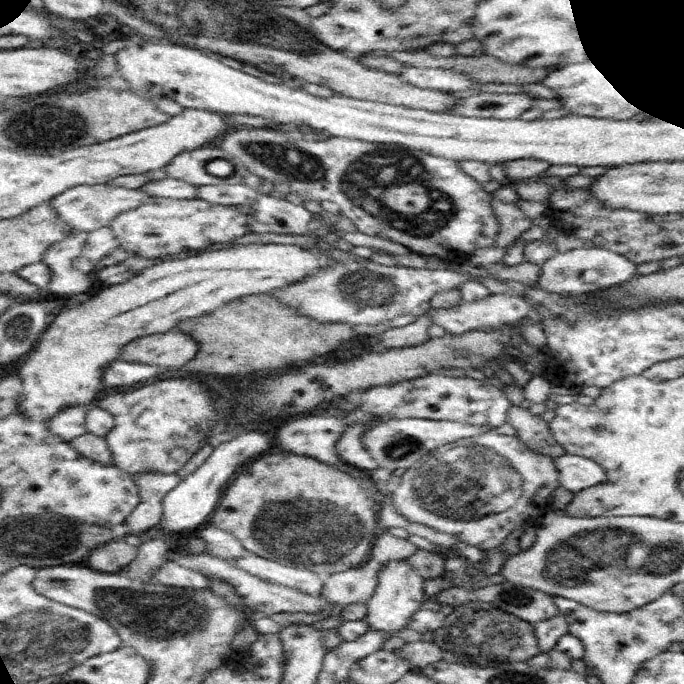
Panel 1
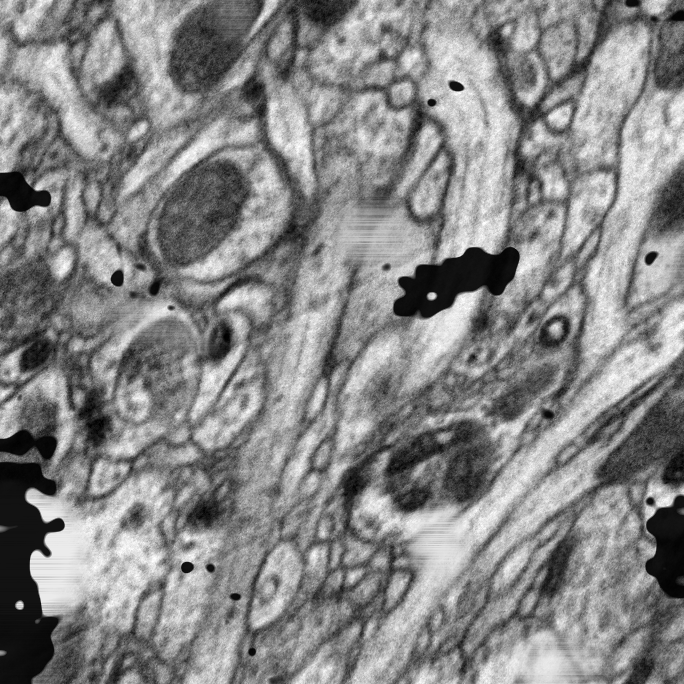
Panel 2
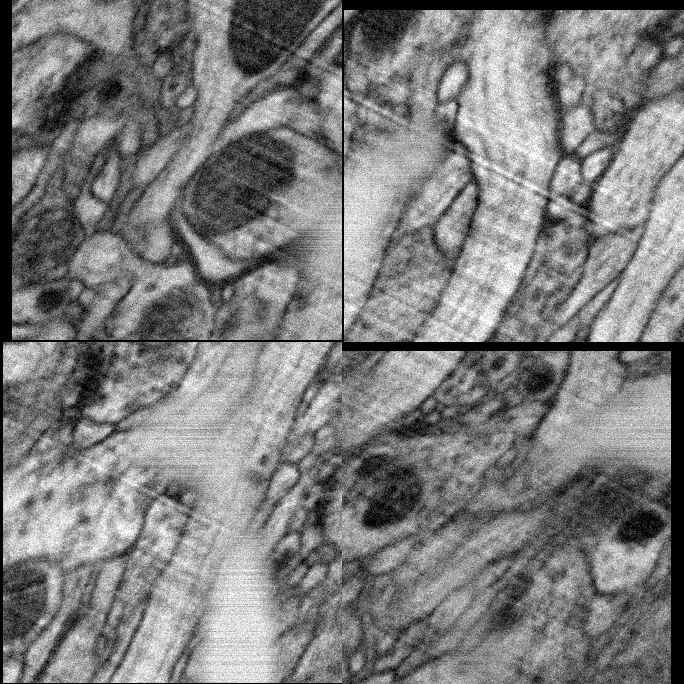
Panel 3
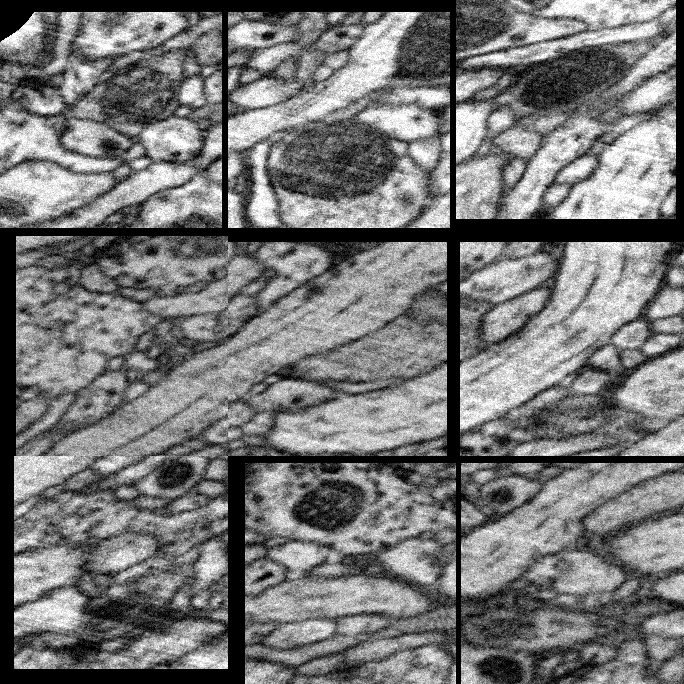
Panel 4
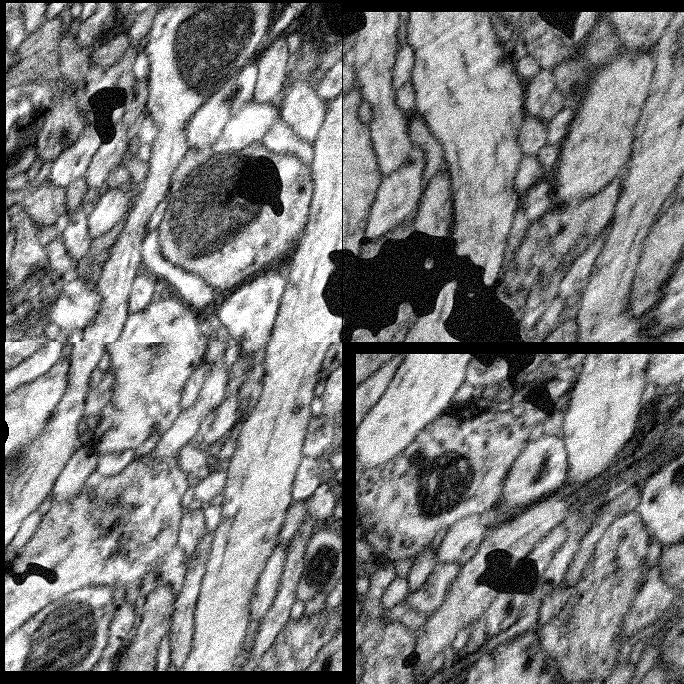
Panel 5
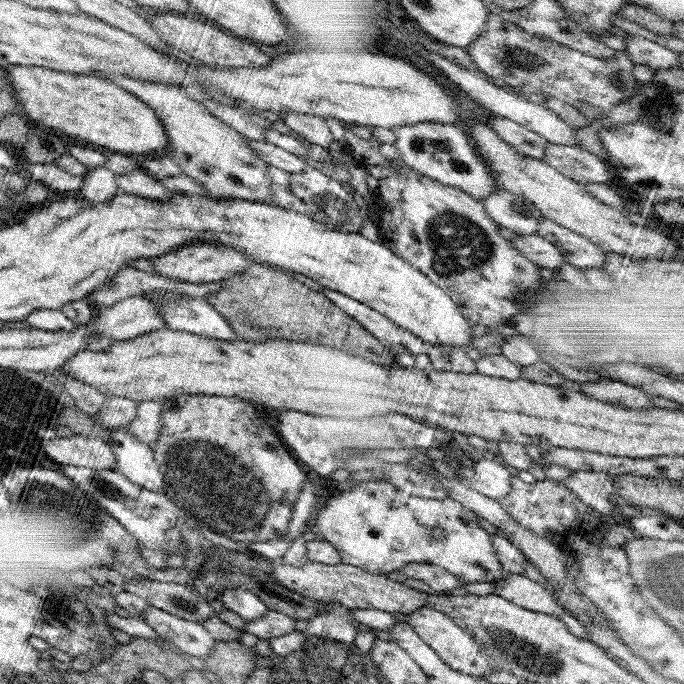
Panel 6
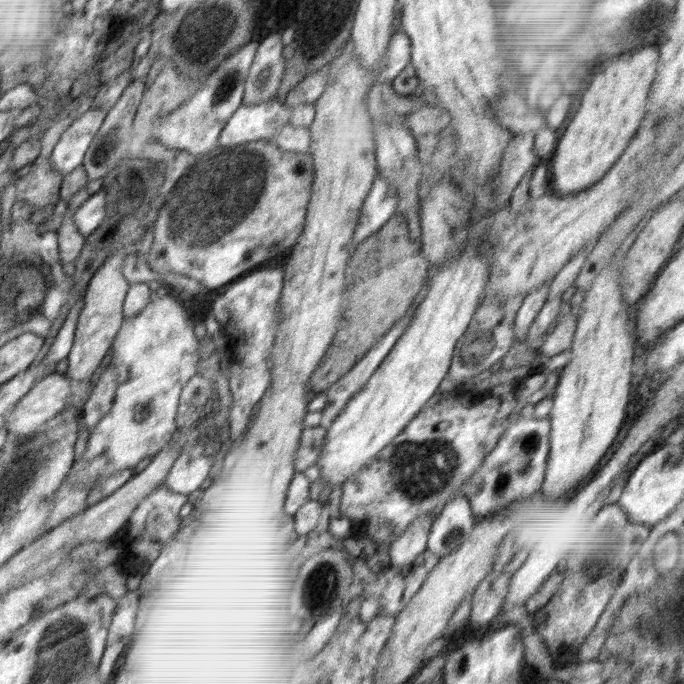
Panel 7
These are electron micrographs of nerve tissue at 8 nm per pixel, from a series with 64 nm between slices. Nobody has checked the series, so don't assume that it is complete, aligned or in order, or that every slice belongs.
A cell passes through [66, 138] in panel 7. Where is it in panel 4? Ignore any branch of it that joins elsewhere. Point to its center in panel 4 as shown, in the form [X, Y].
[252, 35]

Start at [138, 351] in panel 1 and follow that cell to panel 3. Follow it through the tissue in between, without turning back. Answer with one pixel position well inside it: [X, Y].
[450, 232]

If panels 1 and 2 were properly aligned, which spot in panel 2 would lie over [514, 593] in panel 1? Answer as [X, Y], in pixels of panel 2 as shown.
[38, 357]

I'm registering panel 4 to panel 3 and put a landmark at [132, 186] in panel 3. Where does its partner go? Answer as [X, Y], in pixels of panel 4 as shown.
[240, 101]

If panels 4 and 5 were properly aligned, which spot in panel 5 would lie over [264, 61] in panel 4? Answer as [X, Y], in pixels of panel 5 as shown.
[93, 184]

